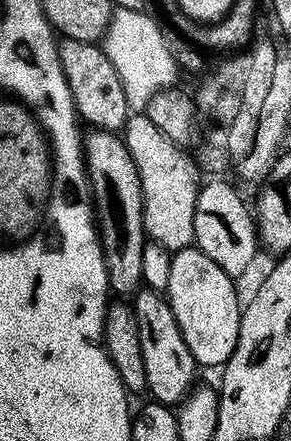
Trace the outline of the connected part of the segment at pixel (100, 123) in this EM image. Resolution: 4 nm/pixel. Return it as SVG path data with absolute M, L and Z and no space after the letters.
M62 38L57 45L59 61L63 65L65 80L73 94L77 105L77 114L98 131L120 132L125 126L131 112L127 105L127 97L123 93L123 85L119 81L119 73L115 73L115 65L107 57L104 46L88 43L78 39Z

